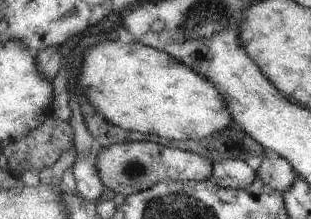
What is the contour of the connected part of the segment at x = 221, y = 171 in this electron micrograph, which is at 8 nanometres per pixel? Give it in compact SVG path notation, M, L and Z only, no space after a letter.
M227 159L214 164L212 181L218 186L245 189L257 179L257 172L242 159Z

